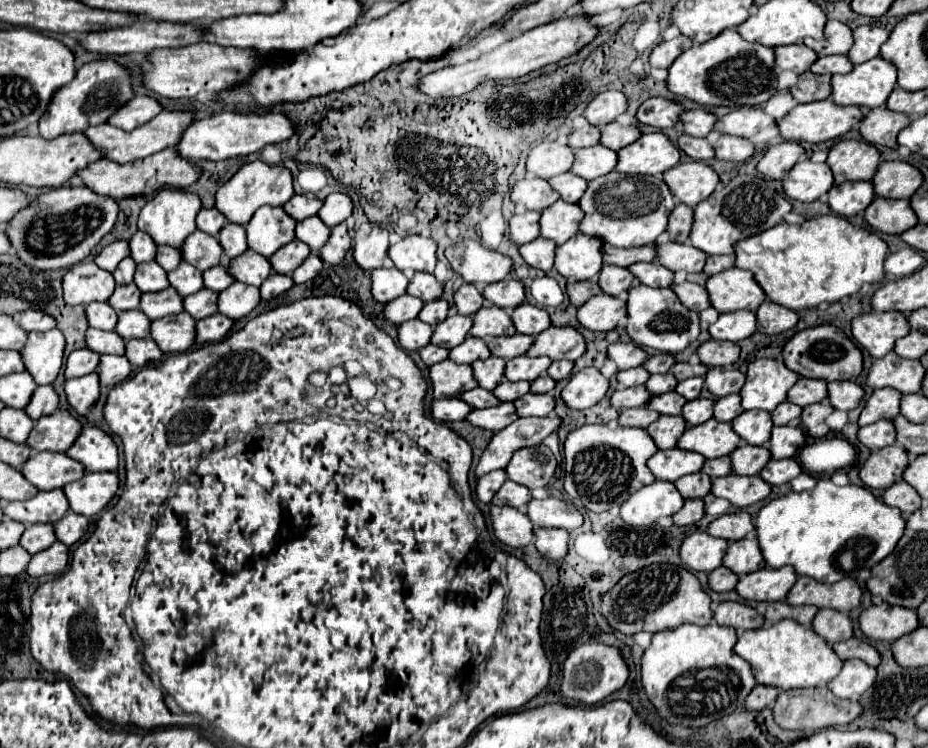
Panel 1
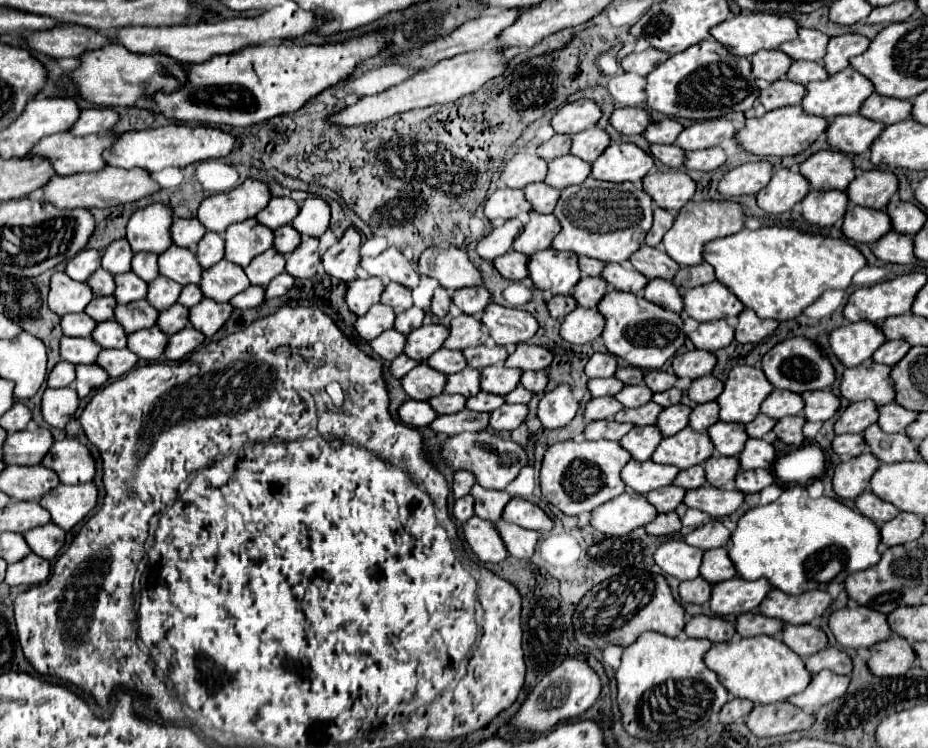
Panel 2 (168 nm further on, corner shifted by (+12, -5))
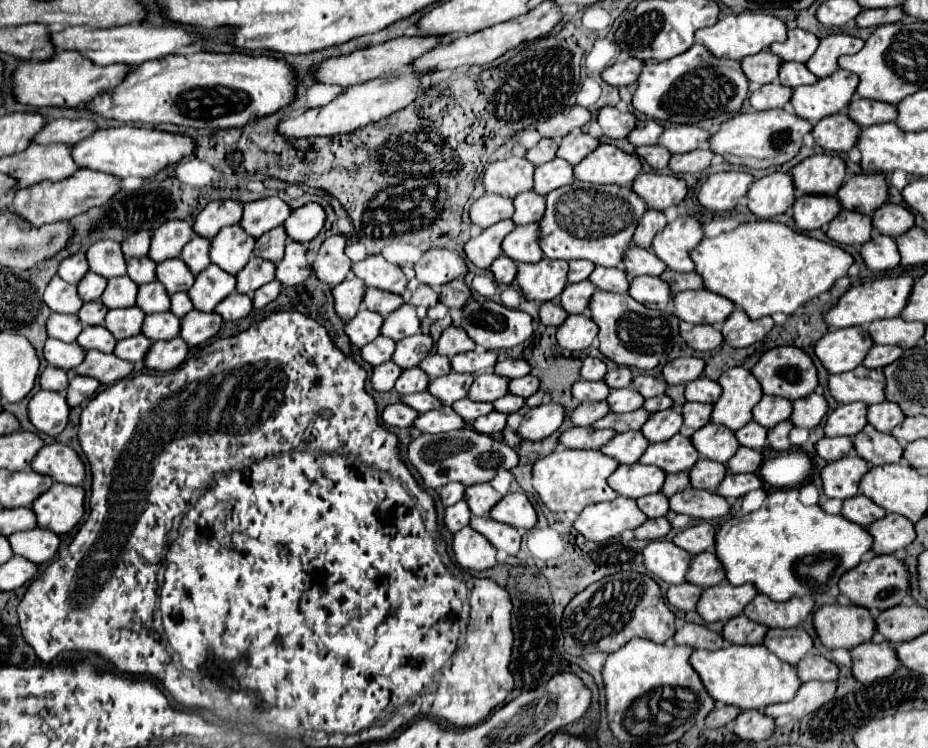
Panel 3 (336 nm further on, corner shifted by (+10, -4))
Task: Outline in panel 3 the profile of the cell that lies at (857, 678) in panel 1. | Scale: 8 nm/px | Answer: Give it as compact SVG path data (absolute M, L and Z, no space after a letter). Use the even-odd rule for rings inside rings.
M811 681L801 685L795 699L779 703L779 705L769 705L765 707L765 713L771 717L791 715L799 719L819 709L819 705L825 705L827 701L831 701L831 697L835 697L835 681Z

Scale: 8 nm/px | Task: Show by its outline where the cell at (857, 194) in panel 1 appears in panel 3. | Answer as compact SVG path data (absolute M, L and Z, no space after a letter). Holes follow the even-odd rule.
M801 195L795 199L795 223L799 229L819 229L831 223L841 211L839 199L833 195Z

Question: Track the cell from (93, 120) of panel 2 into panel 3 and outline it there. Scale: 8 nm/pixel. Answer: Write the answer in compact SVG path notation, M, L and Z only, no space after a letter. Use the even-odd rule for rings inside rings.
M55 119L45 125L41 133L35 135L33 143L79 143L97 131L91 119Z

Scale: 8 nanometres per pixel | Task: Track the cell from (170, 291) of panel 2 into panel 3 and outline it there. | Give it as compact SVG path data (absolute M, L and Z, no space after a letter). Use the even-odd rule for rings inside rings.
M153 281L147 285L139 287L137 295L137 305L149 315L149 313L159 313L159 311L169 311L171 307L171 295L167 289L163 289L161 281Z

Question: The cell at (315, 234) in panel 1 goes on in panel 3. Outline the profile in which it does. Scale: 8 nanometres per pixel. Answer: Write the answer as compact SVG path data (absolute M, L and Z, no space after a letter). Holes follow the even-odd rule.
M275 227L275 229L271 229L269 233L265 233L263 237L257 239L253 255L263 257L263 259L269 259L269 261L273 261L273 263L279 263L279 261L283 259L285 243L287 243L287 233L285 233L285 229Z

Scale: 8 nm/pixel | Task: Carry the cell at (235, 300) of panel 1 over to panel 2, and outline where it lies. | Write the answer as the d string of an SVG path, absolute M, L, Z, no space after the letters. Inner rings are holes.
M203 298L197 306L189 310L189 322L195 330L205 334L205 338L211 338L231 316L233 308L229 304L219 304Z

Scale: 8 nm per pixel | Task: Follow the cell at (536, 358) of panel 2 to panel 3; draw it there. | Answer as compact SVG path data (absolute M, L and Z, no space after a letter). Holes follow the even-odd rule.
M501 357L495 365L495 373L515 379L515 377L523 377L531 371L531 365L525 359L513 359L513 357Z

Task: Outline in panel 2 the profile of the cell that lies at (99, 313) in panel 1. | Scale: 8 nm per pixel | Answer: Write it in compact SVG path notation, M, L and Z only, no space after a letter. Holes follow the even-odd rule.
M85 312L61 316L63 336L89 336L93 332L93 326L95 324L91 322L91 318Z

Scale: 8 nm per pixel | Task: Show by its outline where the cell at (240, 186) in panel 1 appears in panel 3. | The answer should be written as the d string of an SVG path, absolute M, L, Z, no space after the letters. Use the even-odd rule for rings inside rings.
M211 201L195 219L195 233L207 239L213 239L223 227L239 223L243 217L241 201Z

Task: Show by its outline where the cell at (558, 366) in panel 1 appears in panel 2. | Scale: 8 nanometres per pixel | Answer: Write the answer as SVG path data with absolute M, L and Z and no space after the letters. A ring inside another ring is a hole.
M523 372L521 374L521 386L525 386L529 392L543 392L547 386L547 374L545 372Z

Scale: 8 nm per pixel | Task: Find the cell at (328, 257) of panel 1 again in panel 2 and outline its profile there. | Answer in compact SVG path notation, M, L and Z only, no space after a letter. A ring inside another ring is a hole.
M303 236L301 244L291 254L285 256L285 260L287 260L285 272L291 274L293 278L313 278L313 274L317 274L319 262L321 262L321 258L317 254L317 246L319 246L317 238Z

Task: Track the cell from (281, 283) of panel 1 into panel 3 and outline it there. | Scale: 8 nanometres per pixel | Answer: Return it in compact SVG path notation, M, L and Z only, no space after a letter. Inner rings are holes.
M231 293L227 299L223 299L215 311L225 319L225 321L237 321L243 319L251 313L253 309L253 299L245 293Z

